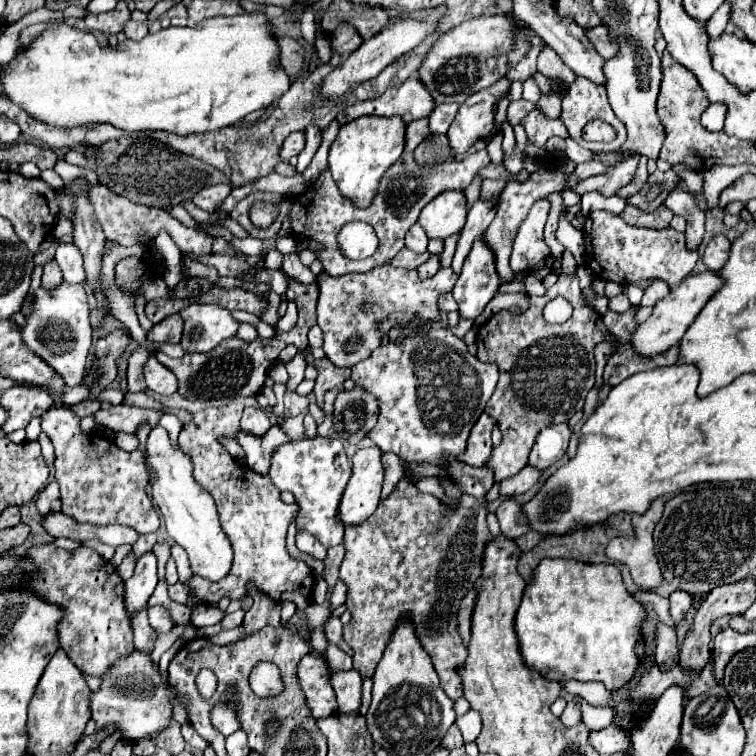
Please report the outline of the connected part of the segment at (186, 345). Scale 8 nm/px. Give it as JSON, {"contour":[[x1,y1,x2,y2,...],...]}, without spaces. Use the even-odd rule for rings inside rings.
{"contour":[[191,302,181,312,185,322,181,346,185,352,209,352,221,340,237,334,239,322,219,304]]}

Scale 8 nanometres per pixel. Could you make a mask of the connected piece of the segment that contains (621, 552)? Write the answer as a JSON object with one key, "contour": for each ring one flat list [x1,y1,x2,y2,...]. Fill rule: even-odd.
{"contour":[[657,498,655,504,651,504,651,508,643,516,633,516,635,538,615,538,605,548,605,556,615,562,627,564,635,584,645,590,657,588,663,582,651,538,653,528,663,514,663,508,665,498]]}

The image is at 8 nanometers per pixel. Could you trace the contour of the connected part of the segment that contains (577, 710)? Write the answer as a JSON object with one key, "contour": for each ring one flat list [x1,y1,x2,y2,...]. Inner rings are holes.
{"contour":[[569,702,561,714,561,722,565,726,575,726,581,722,581,706,577,702]]}

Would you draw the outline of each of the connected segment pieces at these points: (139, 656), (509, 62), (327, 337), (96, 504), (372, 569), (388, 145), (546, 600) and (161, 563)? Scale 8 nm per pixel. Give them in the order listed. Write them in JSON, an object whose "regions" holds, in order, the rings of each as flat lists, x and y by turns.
{"regions":[[[133,650,129,656,119,658,107,670,107,674,103,674,101,688,91,694,91,720,95,722,97,730,115,724,125,740,149,738,163,732,171,724,175,700,185,706,183,696,179,696,175,688,163,678,149,652]],[[479,16,467,20,449,32,441,34,419,66,419,80,435,96,435,104,463,104,471,94,489,88,507,74,521,58,525,58,529,42,515,32,515,22,509,16]],[[389,262,375,266,367,274,329,278,325,272,321,272,317,324,323,330,323,350,327,360,331,360,335,366,351,368,381,346,381,338,387,336,391,328,407,328,413,318,419,318,419,324,437,322,441,318,437,300,441,294,453,290,455,280,457,274,451,268,439,268,433,278,421,280,417,270,393,268]],[[51,408,41,416,43,432,53,442,55,478,61,486,63,512,77,522,95,526,123,524,135,528,139,534,157,532,159,514,145,492,149,480,143,466,143,452,125,452,99,432,81,432,79,422,81,418,69,408]],[[403,478,397,490,379,504,369,520,359,526,345,528,345,558,339,566,339,576,349,588,345,604,351,612,351,622,343,626,343,640,353,650,353,668,361,674,361,678,373,676,399,620,407,618,413,622,421,646,433,660,433,666,441,678,441,688,451,700,459,700,463,696,459,668,467,660,467,644,463,644,459,636,457,614,463,596,473,588,475,580,479,580,483,548,487,540,491,540,491,532,487,528,487,504,497,498,499,484,493,484,489,496,485,496,485,504,467,508,467,512,461,512,463,506,459,506,459,510,455,512,447,512,447,508,435,496,419,492,407,478]],[[363,116,359,120,345,124,339,130,329,150,329,170,343,196,351,198,355,204,359,204,359,208,365,208,367,204,371,204,377,192,379,178,391,164,399,160,403,148,405,148,405,122,399,116,395,118]],[[541,560,537,570,535,570,535,576,531,580,531,584,525,586,525,594,523,594,523,602,517,610,517,618,515,618,515,630,517,630,517,636,519,636,519,644,521,644,521,654,523,654,523,660,527,664,527,668,531,670,537,670,541,676,545,676,547,680,555,680,555,682,567,682,567,680,597,680,597,682,603,682,605,688,609,692,617,692,617,690,623,690,631,680,633,676,637,674,637,666,639,666,639,656,635,652,635,646,639,640,643,640,643,622,647,620,647,612,643,610,641,602,637,602,625,588,623,584,623,576,619,572,619,568,615,564,583,564,579,560]],[[166,542,157,543,153,547,152,550,155,553,156,558,157,558,158,579,159,579,159,581,166,581,165,580,165,566,171,555,170,547]]]}

